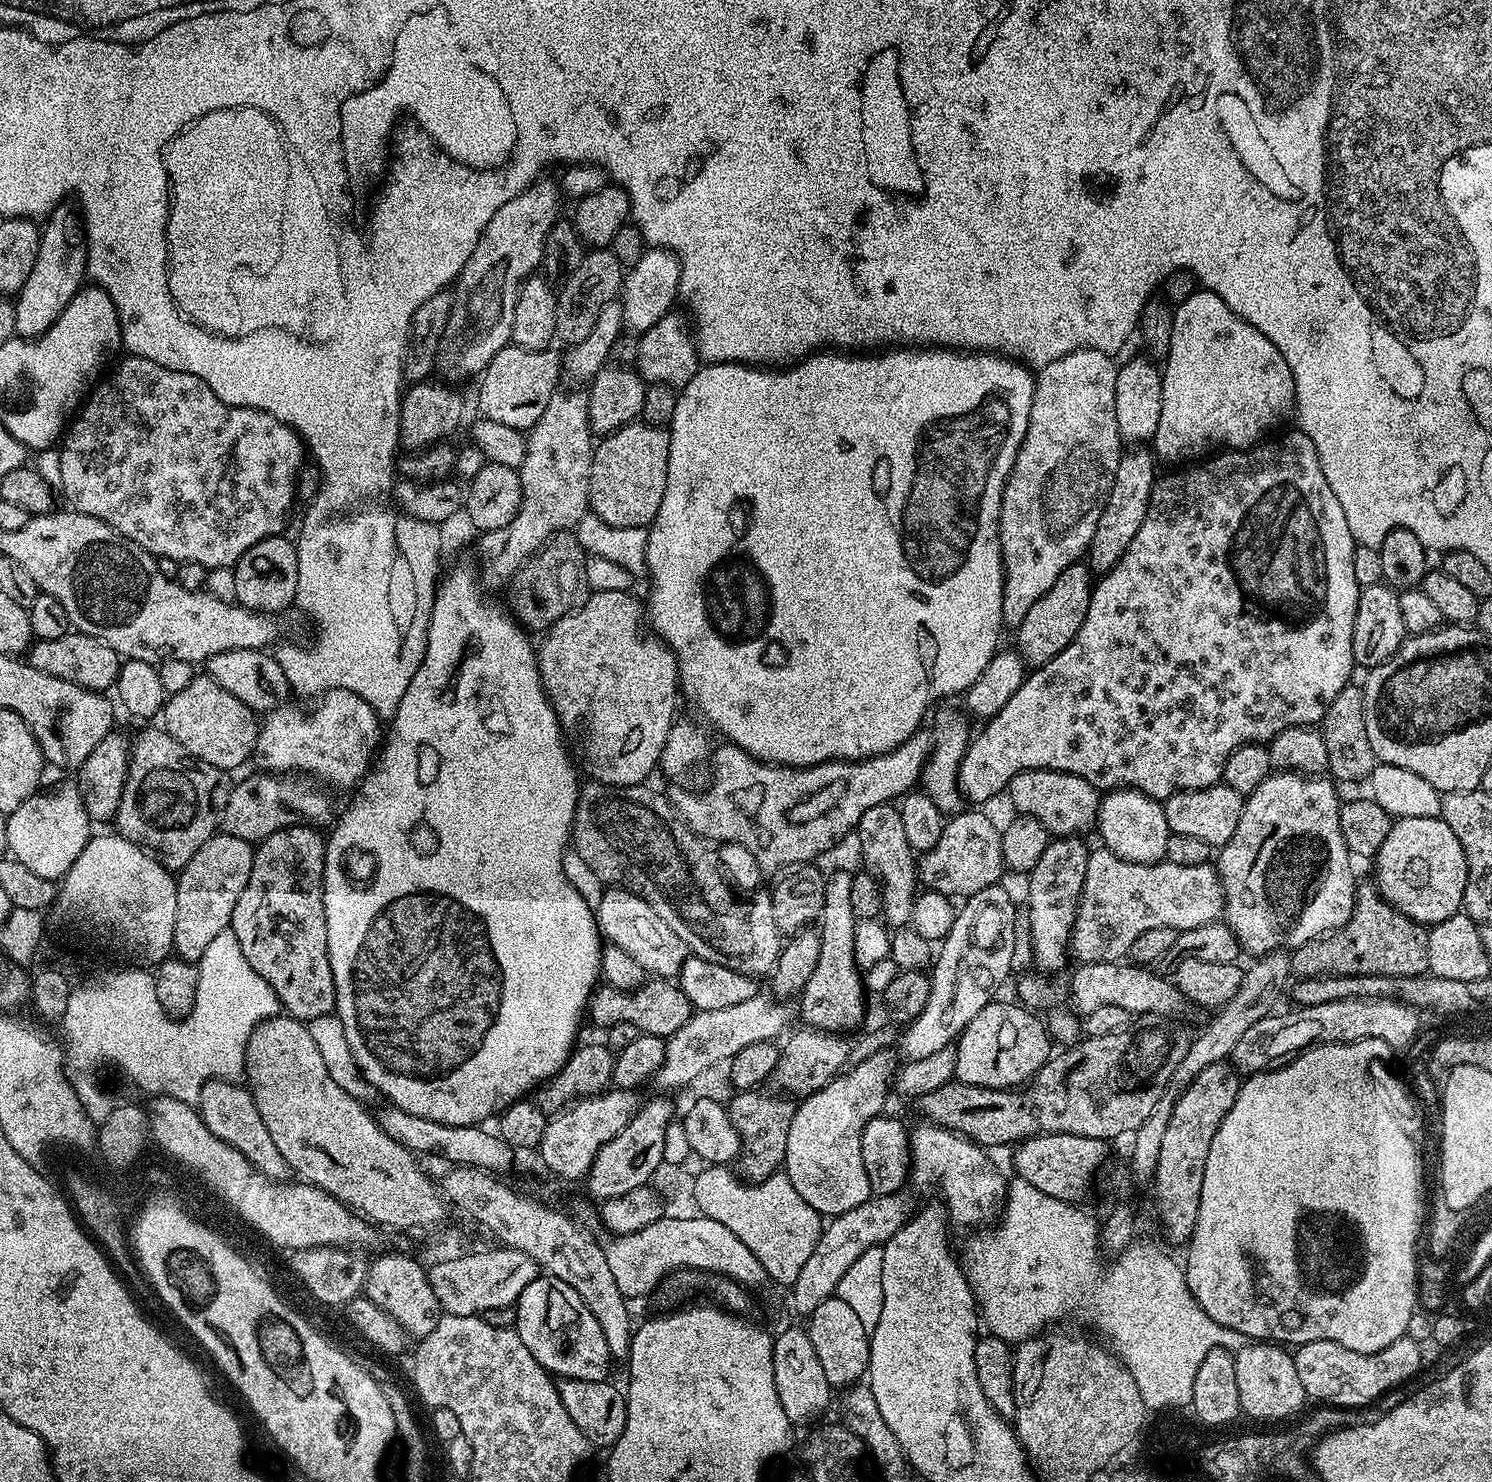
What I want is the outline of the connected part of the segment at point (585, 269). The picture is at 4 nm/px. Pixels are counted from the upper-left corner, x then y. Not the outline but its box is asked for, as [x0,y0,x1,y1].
[556,248,626,346]

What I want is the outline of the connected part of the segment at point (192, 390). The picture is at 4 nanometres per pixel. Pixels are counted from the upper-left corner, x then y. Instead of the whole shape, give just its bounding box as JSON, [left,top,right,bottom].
[58,354,306,569]

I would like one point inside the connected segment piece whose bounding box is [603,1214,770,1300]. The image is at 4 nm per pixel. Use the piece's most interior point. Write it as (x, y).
(641, 1261)

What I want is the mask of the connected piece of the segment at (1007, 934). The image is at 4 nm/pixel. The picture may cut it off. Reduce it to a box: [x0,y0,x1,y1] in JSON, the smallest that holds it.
[900,884,1016,1061]

